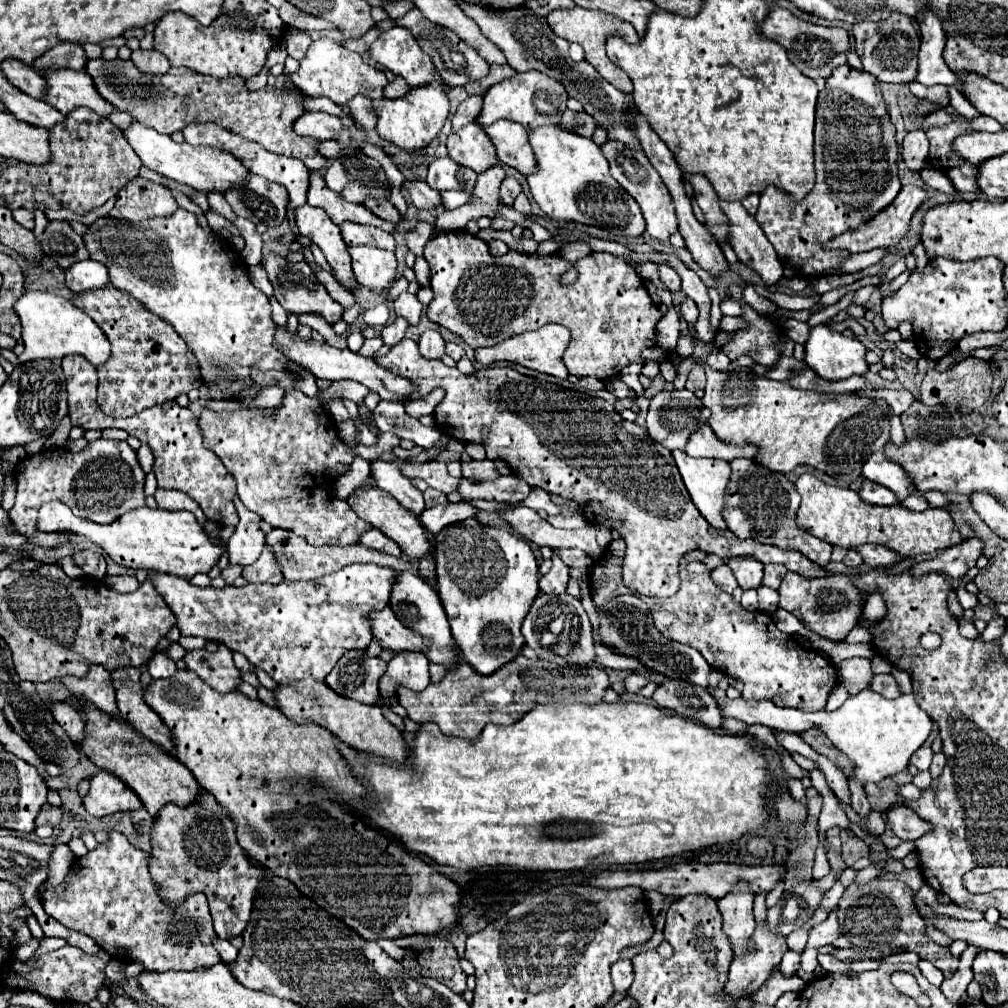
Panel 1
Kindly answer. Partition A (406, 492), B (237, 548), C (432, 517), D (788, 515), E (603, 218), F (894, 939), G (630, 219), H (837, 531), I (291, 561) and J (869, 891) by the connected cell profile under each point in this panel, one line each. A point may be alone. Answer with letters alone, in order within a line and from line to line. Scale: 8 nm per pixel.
A
B
C
D
E G
F J
H
I

